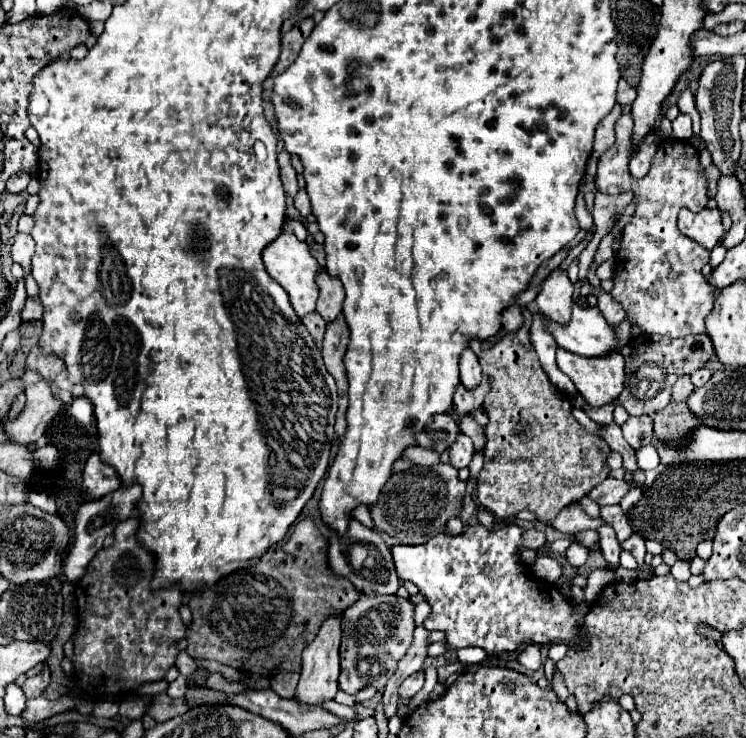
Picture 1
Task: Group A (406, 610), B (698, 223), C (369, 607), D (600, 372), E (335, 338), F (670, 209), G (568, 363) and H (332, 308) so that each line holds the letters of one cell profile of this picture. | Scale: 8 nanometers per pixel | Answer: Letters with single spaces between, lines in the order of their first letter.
A C
B
D G
E
F
H

